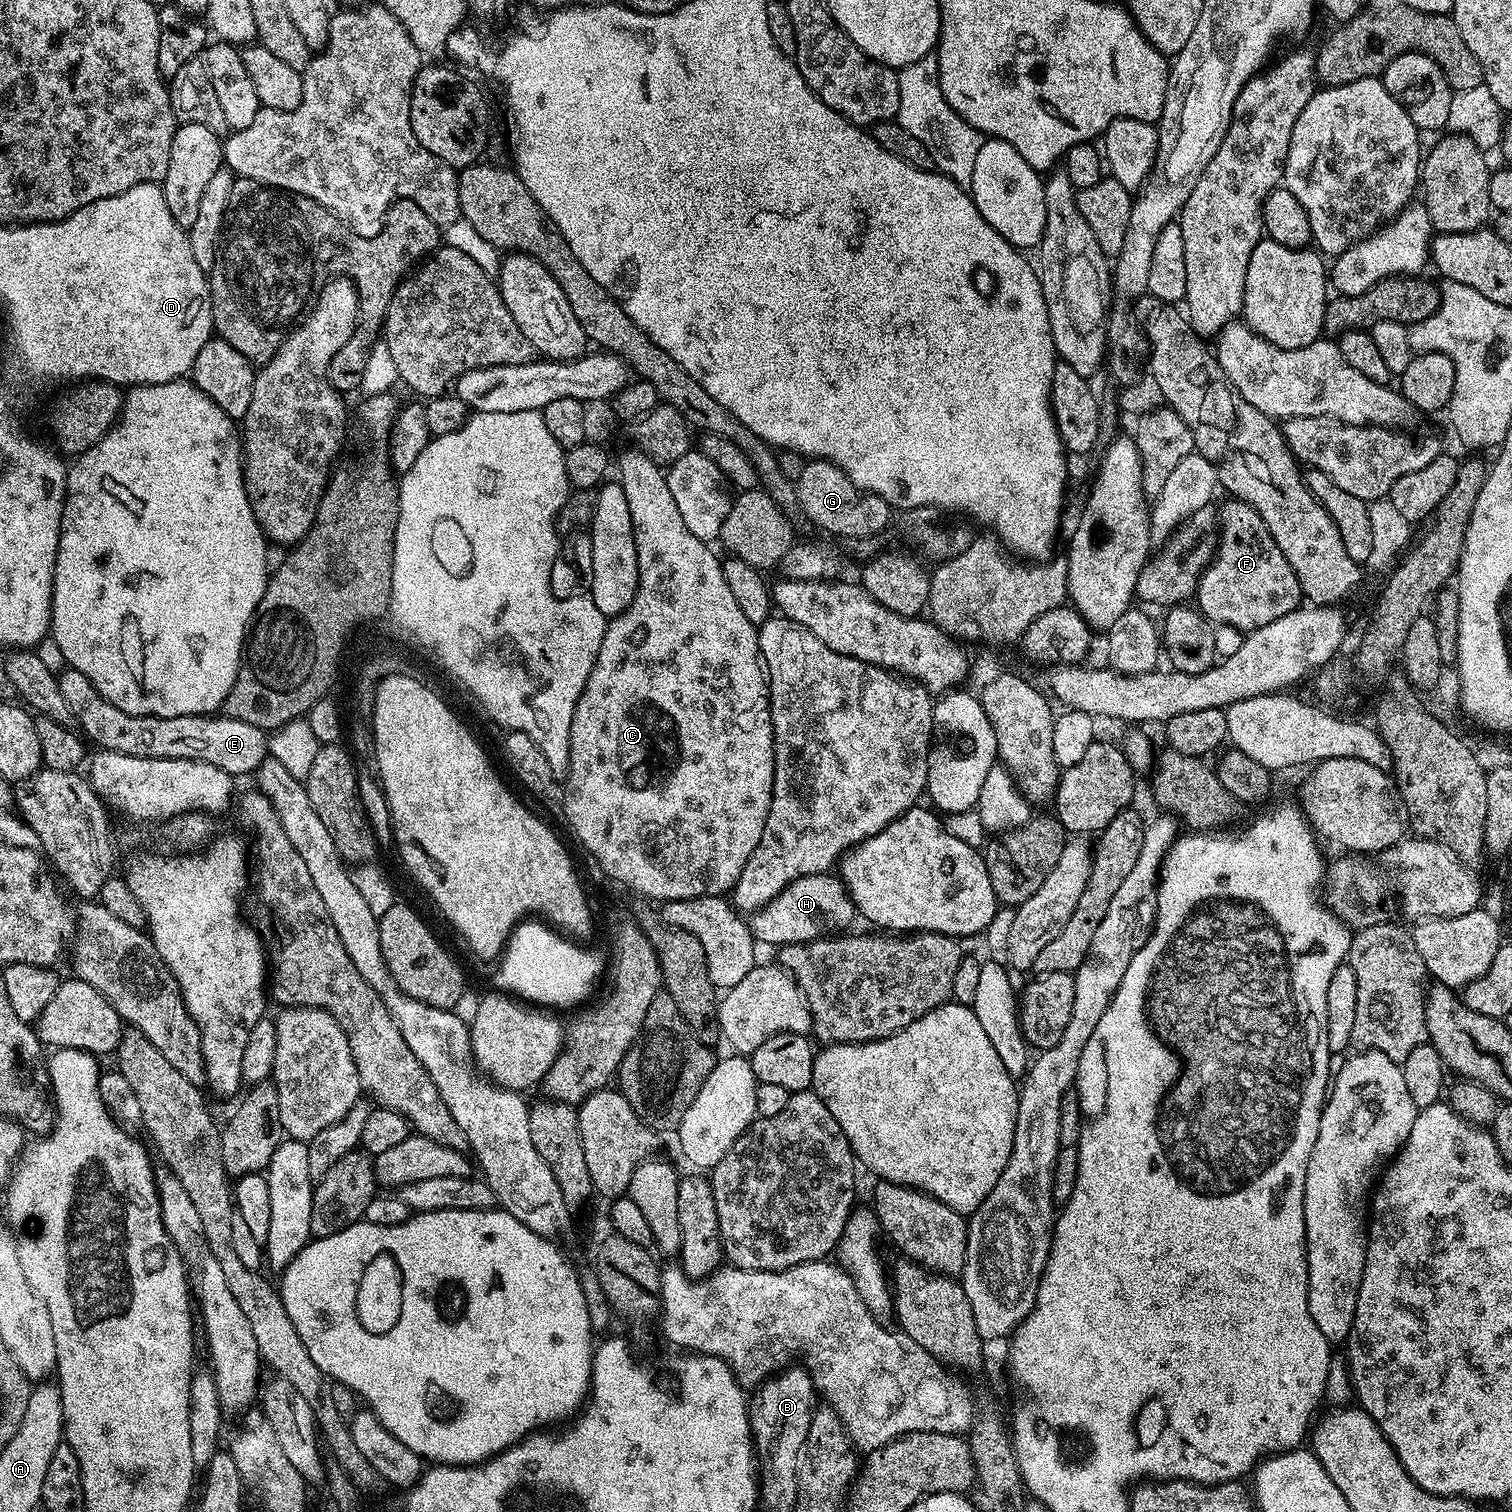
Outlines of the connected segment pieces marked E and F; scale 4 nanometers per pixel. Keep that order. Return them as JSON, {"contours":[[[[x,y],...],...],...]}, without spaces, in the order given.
{"contours":[[[[65,667],[59,673],[60,689],[62,698],[66,698],[66,706],[76,716],[79,731],[89,740],[96,743],[95,747],[100,750],[114,750],[122,754],[130,754],[134,758],[154,758],[155,760],[197,760],[206,762],[210,766],[218,766],[218,770],[226,770],[234,778],[240,778],[247,774],[255,773],[256,767],[262,761],[269,759],[268,739],[265,729],[258,726],[250,726],[250,722],[238,722],[238,718],[230,718],[223,714],[209,714],[207,716],[179,716],[178,718],[158,718],[157,716],[135,716],[126,714],[126,710],[118,710],[82,674],[82,670],[74,670]]],[[[1228,498],[1225,501],[1225,504],[1219,505],[1218,508],[1216,553],[1208,563],[1208,569],[1200,575],[1194,604],[1213,625],[1225,628],[1234,626],[1237,633],[1247,634],[1301,607],[1302,593],[1294,570],[1283,557],[1282,550],[1278,548],[1278,543],[1274,542],[1262,518],[1258,518],[1258,510],[1235,498]]]]}

